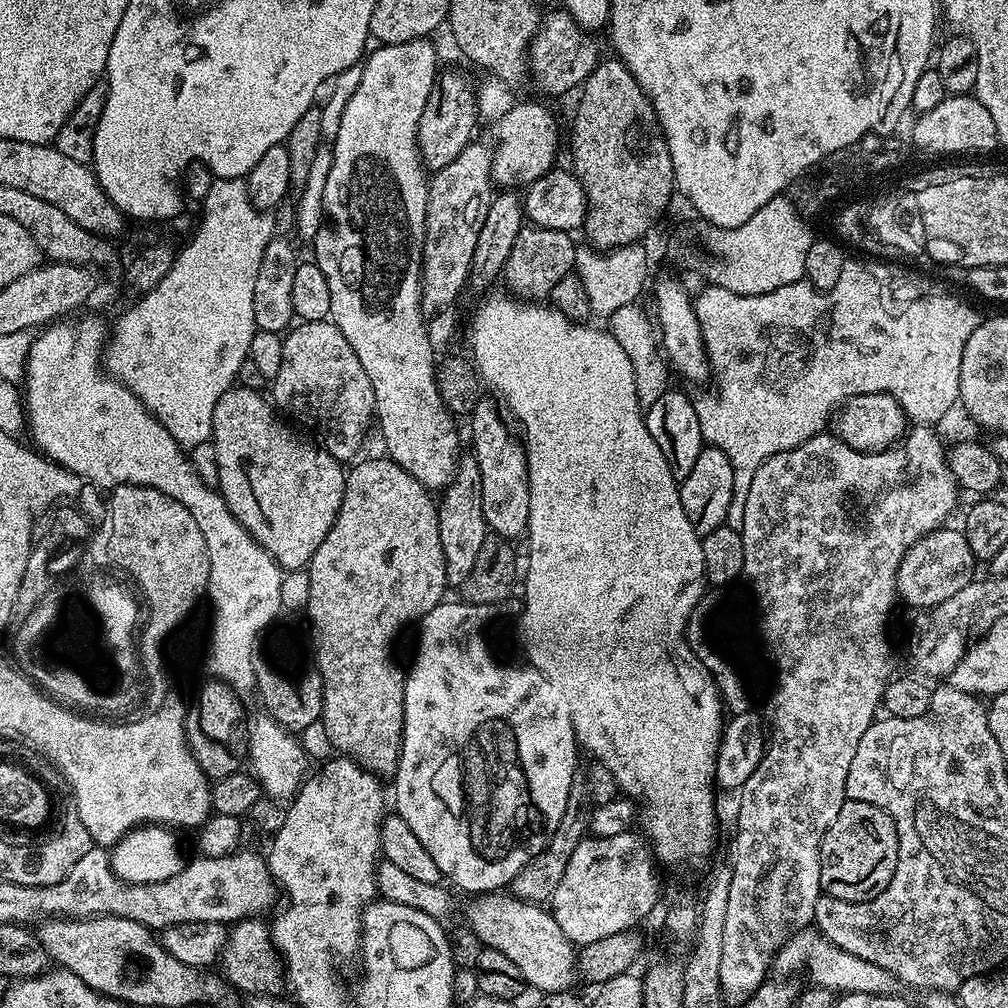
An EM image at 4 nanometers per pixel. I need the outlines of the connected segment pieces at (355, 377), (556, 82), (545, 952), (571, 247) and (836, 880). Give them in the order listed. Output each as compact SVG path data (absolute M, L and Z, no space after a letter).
M331 319L297 323L283 341L282 367L270 381L271 403L285 417L293 416L302 427L309 428L334 459L355 461L361 455L364 431L368 423L373 423L376 403L370 378L366 378L354 346L346 342L342 330Z
M557 10L549 20L547 17L541 23L532 39L532 47L528 49L530 80L532 76L533 82L548 96L564 96L572 91L575 93L602 59L602 53L592 40L595 39L580 28L578 22L574 22L569 12Z
M484 894L477 899L480 900L477 904L469 906L466 924L472 929L472 934L479 938L483 947L506 954L506 958L522 970L522 978L529 989L537 988L540 994L569 991L573 987L571 984L578 980L578 952L566 934L562 934L562 926L554 922L551 911L524 900L496 898L492 894Z
M525 226L514 238L514 247L510 249L510 258L502 273L507 291L524 302L540 302L548 298L554 286L573 271L577 241L562 230L546 230L535 226Z
M845 799L820 843L820 890L831 900L861 904L878 898L898 866L898 834L890 814L870 802Z

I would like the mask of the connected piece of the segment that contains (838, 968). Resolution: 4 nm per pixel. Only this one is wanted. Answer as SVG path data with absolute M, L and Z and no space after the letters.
M797 930L789 936L774 957L775 971L780 971L784 978L792 978L795 972L808 968L808 976L817 988L828 988L837 994L874 994L890 996L897 991L898 981L880 966L866 962L854 954L846 954L838 946L834 946L815 930Z

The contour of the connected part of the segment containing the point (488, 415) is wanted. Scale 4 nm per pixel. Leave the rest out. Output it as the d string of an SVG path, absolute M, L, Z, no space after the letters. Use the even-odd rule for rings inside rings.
M481 399L471 414L472 448L481 471L482 514L487 527L495 535L503 538L523 537L530 514L530 490L528 489L528 453L519 439L512 437L506 421L500 417L501 409ZM500 411L500 412L499 412Z

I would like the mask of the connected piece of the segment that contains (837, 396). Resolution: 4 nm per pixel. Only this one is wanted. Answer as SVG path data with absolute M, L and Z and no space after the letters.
M851 262L845 263L842 274L838 274L838 282L825 292L819 292L817 288L804 280L794 282L792 285L781 286L772 293L761 296L743 296L731 293L730 290L715 286L707 286L700 292L700 297L694 300L697 312L698 324L701 326L701 334L704 339L705 350L708 352L708 364L711 375L716 376L716 401L713 404L696 404L696 417L700 423L700 435L711 447L722 450L726 458L730 458L730 466L734 470L734 494L730 502L730 510L726 524L735 529L742 526L744 517L744 503L746 494L750 490L752 476L758 470L763 460L770 459L774 454L796 448L802 442L821 435L829 423L830 417L841 404L845 404L850 398L856 396L856 267Z

